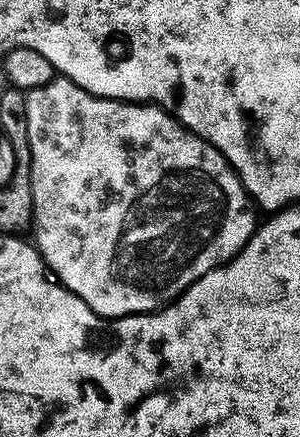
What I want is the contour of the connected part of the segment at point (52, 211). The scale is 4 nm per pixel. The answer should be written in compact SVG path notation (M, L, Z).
M54 78L47 82L46 85L31 89L25 97L27 102L27 138L29 139L29 149L31 150L31 166L29 167L29 181L31 182L31 198L33 199L33 222L31 225L32 243L41 254L41 259L45 261L46 269L51 273L52 279L62 284L67 290L71 290L71 294L75 294L80 298L82 305L93 311L96 316L104 316L106 318L116 318L118 316L137 316L141 312L156 312L157 309L165 307L166 304L172 304L182 292L189 289L199 278L203 278L203 274L207 274L212 268L217 268L220 264L228 264L234 256L240 252L250 238L253 237L253 229L259 223L259 216L256 211L248 212L245 209L245 200L247 204L247 193L245 187L241 185L241 180L235 174L235 170L223 158L223 154L219 150L215 150L215 146L211 146L203 138L199 138L190 128L184 128L181 123L173 117L170 112L164 108L159 108L155 104L138 104L136 102L126 102L123 100L108 100L102 96L92 96L87 90L83 90L79 86L75 86L75 82L64 78Z

